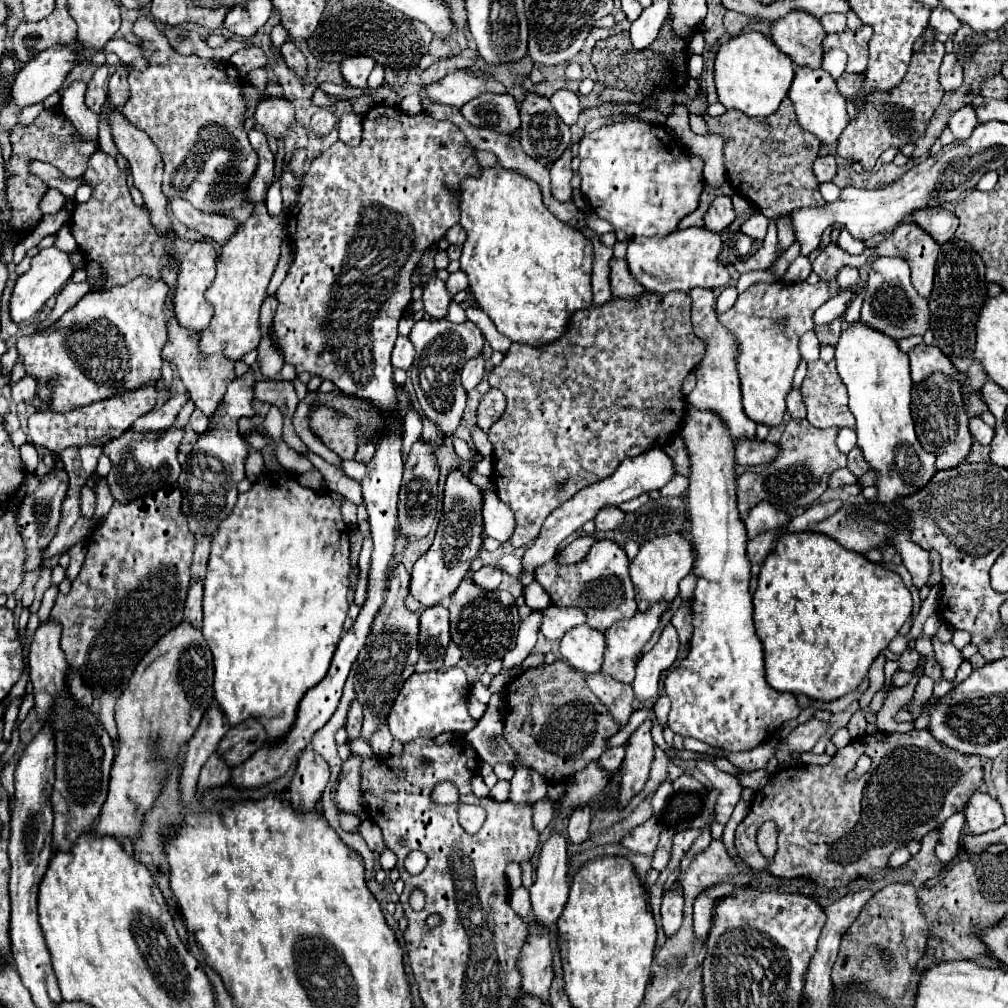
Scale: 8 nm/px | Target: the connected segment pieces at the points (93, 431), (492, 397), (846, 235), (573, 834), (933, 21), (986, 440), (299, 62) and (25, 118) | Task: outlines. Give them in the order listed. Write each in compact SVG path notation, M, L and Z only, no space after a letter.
M148 383L142 385L136 391L124 391L118 395L112 395L108 399L96 401L92 405L86 405L82 409L72 409L66 413L56 413L52 409L48 411L34 411L28 417L28 435L34 445L40 445L56 455L60 455L66 447L80 447L80 445L106 445L108 441L120 437L126 429L132 427L132 423L146 415L150 409L154 409L158 401L158 385Z
M490 389L490 393L482 399L480 409L478 409L478 425L484 433L490 431L490 427L502 417L506 409L506 397L498 389Z
M846 229L841 230L837 244L843 251L851 255L858 255L864 251L864 245L860 249L860 241L854 239Z
M582 805L580 809L576 809L576 813L572 813L570 823L568 823L568 839L570 843L578 845L588 837L588 827L590 827L590 805Z
M938 5L938 7L932 9L928 27L936 29L936 31L940 31L940 33L946 33L946 35L954 35L960 25L962 25L962 23L958 21L958 17L952 15L952 13L948 13L948 9L942 9L942 5Z
M980 417L970 419L970 433L976 441L980 441L982 445L990 445L992 437L994 437L994 429L990 425L986 425Z
M286 41L280 47L280 51L284 55L286 65L296 73L296 77L298 79L306 79L306 75L308 75L308 63L306 63L306 57L302 55L302 51L292 41Z
M43 102L24 108L19 114L17 124L29 125L43 111Z

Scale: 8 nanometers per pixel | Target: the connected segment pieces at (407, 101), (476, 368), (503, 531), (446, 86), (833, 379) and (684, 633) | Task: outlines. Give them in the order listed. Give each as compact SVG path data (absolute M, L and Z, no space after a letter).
M416 93L412 95L406 95L402 101L400 101L400 109L408 115L416 115L416 113L422 113L422 101Z
M484 357L470 359L462 369L462 385L466 391L474 389L484 377Z
M484 491L484 533L498 541L508 541L514 533L516 519L512 509L496 493Z
M456 71L446 75L436 85L432 85L432 89L428 89L428 95L436 97L436 101L440 103L462 107L474 97L480 97L482 93L502 93L502 91L504 85L498 81L486 81L482 77L476 77L474 73Z
M818 359L808 363L801 391L806 399L806 419L814 427L854 429L854 417L848 409L848 395L836 371L836 361L826 363Z
M679 607L671 619L681 644L688 644L692 637L692 614L690 607Z

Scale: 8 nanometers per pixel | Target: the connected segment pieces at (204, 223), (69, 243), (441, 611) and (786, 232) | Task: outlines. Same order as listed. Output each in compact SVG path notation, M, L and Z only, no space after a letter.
M178 197L170 199L170 205L172 205L172 213L176 219L180 219L184 225L198 231L200 235L210 237L218 245L222 245L224 239L228 239L236 231L238 223L230 217L218 217L218 215L204 213L200 209L194 209L188 201L178 199Z
M61 227L55 236L56 241L54 243L54 246L58 247L58 249L61 251L72 253L78 249L76 241L74 237L72 237L72 233L69 227Z
M434 605L420 615L420 635L418 635L420 659L416 663L416 671L424 673L440 669L444 663L448 643L450 643L448 609L444 609L442 605Z
M776 219L776 225L778 225L778 241L780 241L780 249L788 249L794 241L792 241L792 227L788 225L788 221L782 219Z

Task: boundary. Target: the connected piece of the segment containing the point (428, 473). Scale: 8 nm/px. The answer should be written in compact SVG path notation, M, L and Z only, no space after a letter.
M418 439L410 453L408 461L404 465L404 479L400 489L400 501L398 501L398 521L400 529L408 529L408 541L418 541L430 533L430 529L436 529L440 519L440 495L438 495L438 463L432 455L430 447L424 439Z

